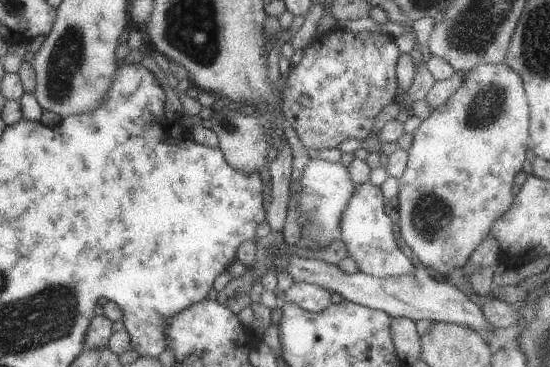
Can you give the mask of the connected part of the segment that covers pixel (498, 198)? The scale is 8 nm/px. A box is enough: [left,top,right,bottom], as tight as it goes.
[395,64,531,275]

